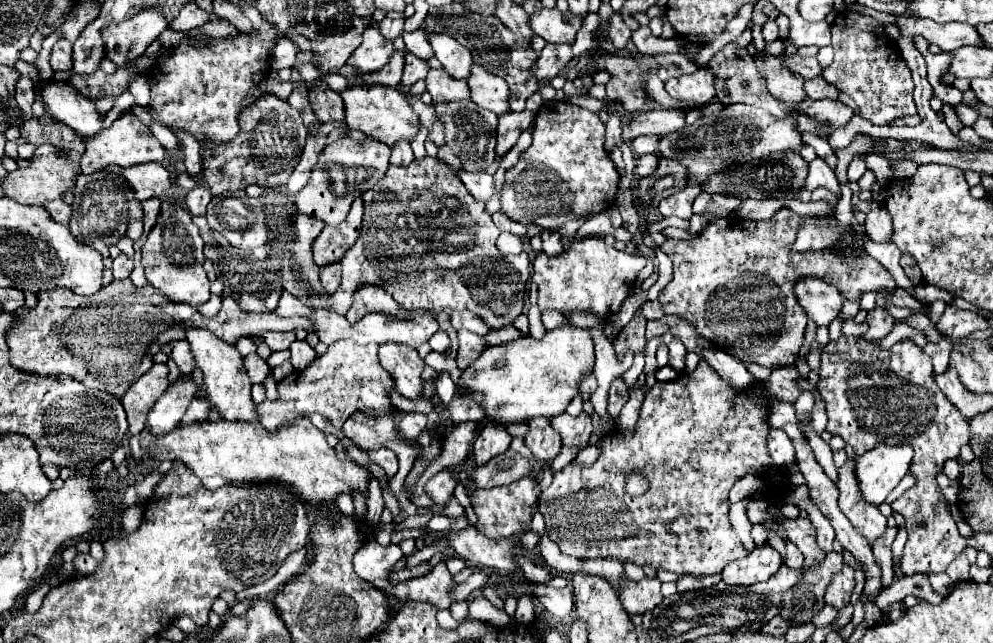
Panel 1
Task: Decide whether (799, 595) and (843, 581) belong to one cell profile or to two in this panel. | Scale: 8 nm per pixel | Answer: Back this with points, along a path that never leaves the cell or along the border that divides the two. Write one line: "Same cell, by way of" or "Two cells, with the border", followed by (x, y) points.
Two cells, with the border (825, 604), (827, 589), (830, 587), (830, 584), (832, 583), (833, 575), (836, 575), (838, 572), (841, 572), (845, 564)

